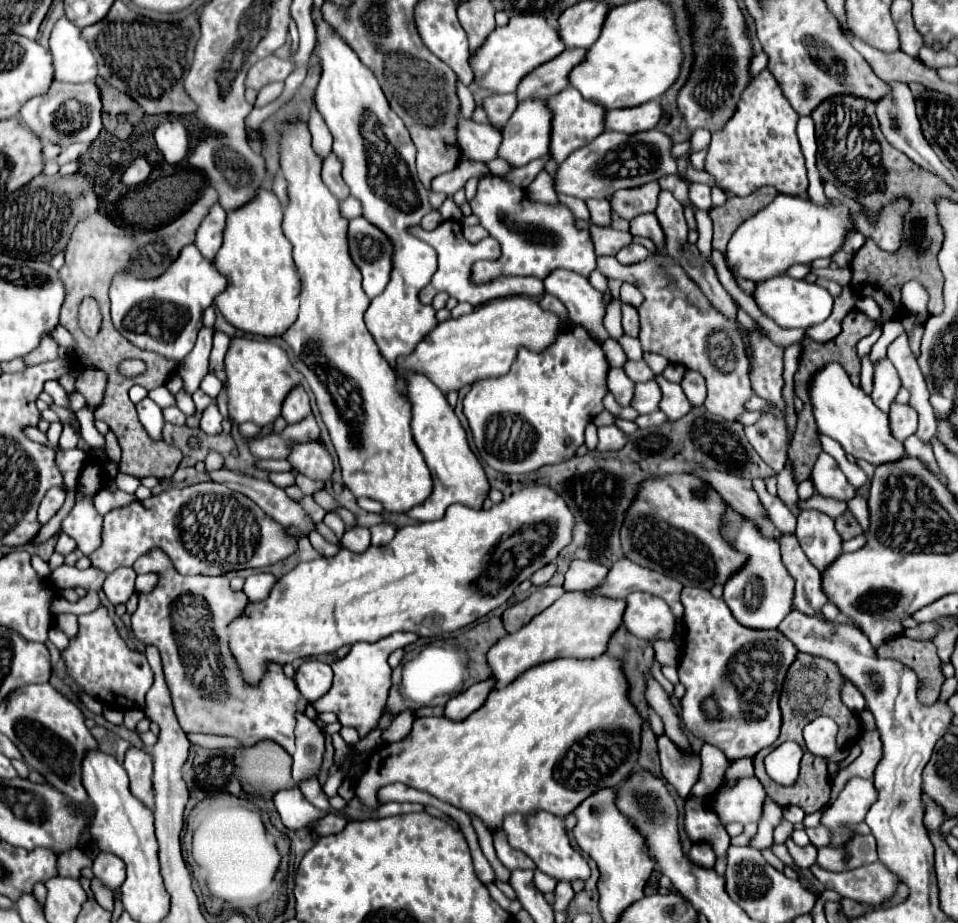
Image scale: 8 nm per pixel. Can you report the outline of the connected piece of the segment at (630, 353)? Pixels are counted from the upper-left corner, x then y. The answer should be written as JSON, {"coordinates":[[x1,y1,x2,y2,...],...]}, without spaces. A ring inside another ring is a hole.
{"coordinates":[[622,335,618,339,618,343,624,349,624,353,626,353,628,359,634,359,634,361,642,359,642,347,640,347,640,341,638,339,630,339,628,335]]}

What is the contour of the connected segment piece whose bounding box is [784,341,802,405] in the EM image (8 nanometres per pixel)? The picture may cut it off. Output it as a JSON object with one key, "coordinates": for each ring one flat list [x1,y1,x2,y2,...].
{"coordinates":[[800,341,792,343,790,347,786,347,786,353,784,353,784,365,786,365,786,369,784,369,784,375,786,375,786,389,784,389,784,393,786,393,786,403,788,405,792,403,792,381,794,381,794,373,798,369,798,363,800,363,800,357,798,357,800,353,802,353]]}

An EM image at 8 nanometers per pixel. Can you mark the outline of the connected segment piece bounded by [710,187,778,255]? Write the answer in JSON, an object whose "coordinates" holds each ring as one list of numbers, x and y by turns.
{"coordinates":[[760,187,758,191,754,191,748,197,728,199,722,207,712,209,710,211,712,221,714,221,712,247,718,249,722,255,726,255,726,245,728,245,732,233,740,227,740,223,744,223,748,217,752,217,754,213,764,209,776,195,778,195,778,191,774,187]]}

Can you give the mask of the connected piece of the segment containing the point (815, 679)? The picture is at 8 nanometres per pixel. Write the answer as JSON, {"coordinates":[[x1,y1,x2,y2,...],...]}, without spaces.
{"coordinates":[[798,653,796,661,790,665,790,669,786,673,784,687,780,693,782,733,778,737,778,743,796,741,804,747,802,729,820,715,828,715,838,723,838,735,836,735,838,745,854,743,860,737,860,721,854,713,850,713,850,709,846,709,846,705,842,705,842,701,838,697,838,687,842,687,842,675,832,661,828,661,824,657,812,657,806,653]]}

